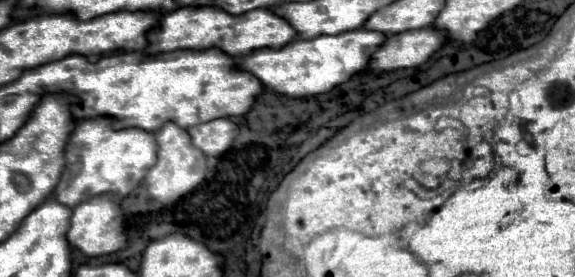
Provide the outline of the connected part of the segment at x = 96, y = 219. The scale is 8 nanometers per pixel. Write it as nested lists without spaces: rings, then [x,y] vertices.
[[[112,194],[92,196],[90,200],[74,208],[74,214],[70,218],[68,242],[70,246],[82,250],[86,256],[102,256],[102,254],[112,254],[126,248],[128,236],[124,230],[124,212]]]

